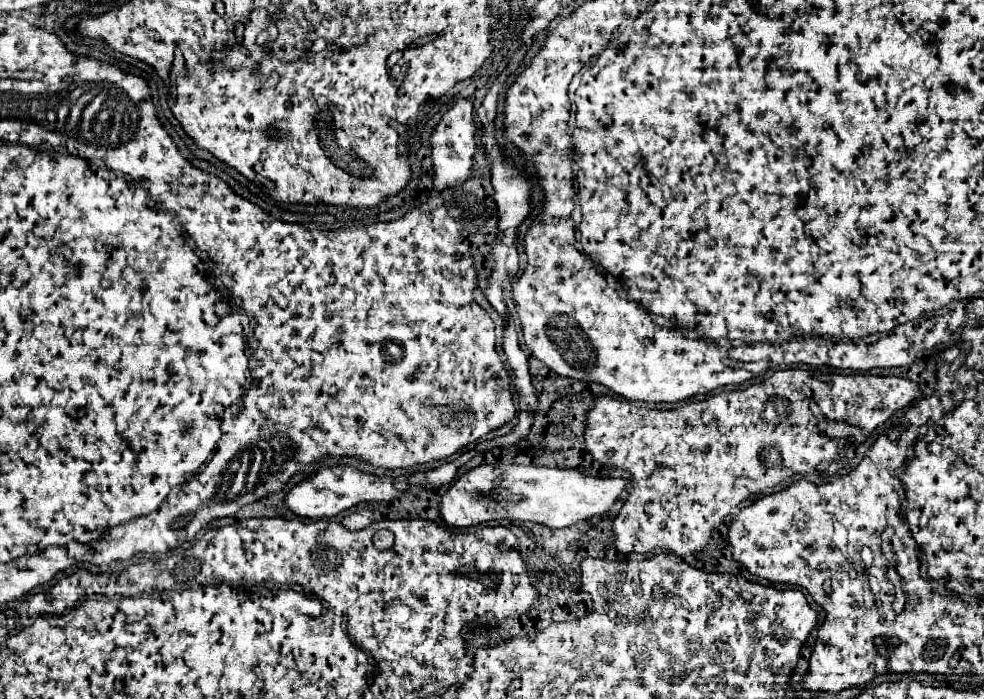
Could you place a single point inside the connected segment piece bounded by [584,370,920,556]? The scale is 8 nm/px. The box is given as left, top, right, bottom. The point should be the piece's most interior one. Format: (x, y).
(690, 466)

